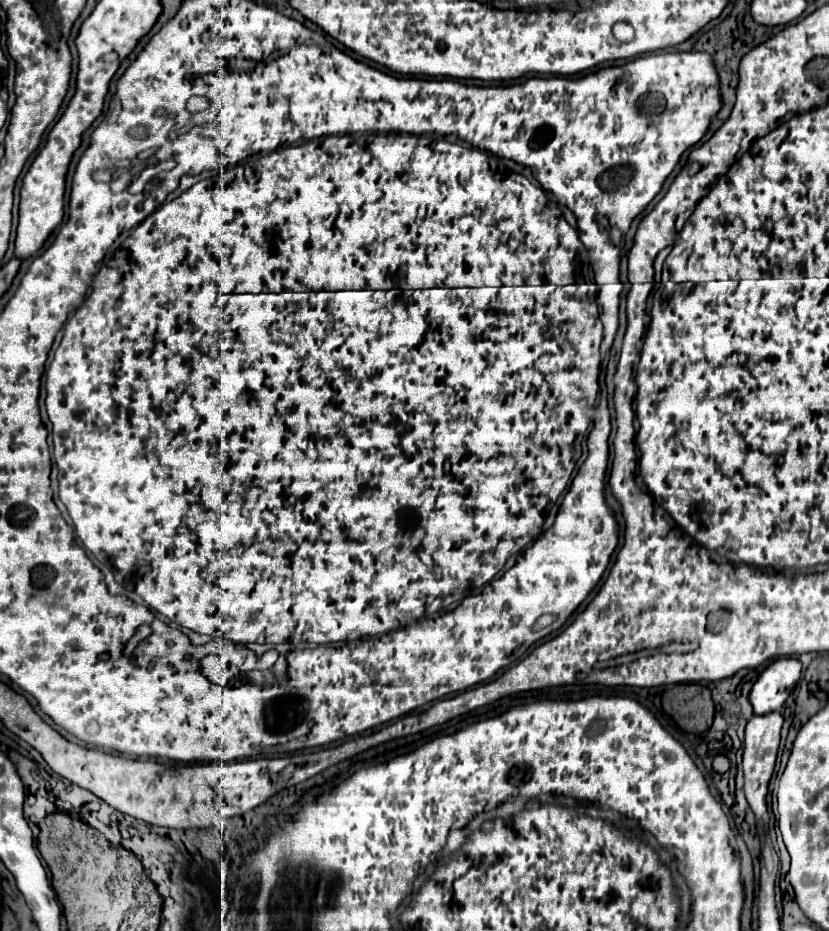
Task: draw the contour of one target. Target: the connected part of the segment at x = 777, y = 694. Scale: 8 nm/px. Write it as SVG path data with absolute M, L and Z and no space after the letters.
M797 659L773 661L755 681L749 701L755 715L765 715L783 707L793 687L801 677L801 663Z

